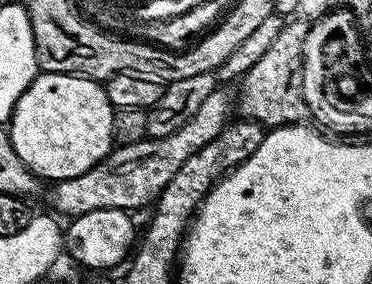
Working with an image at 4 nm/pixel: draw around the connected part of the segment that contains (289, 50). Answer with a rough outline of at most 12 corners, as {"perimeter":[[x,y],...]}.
{"perimeter":[[288,21],[249,68],[237,110],[264,128],[308,121],[311,22]]}

